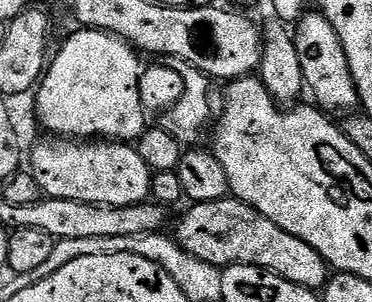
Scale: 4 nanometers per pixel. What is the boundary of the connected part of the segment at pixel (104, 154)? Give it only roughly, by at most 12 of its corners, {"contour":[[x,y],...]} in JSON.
{"contour":[[41,138],[50,200],[135,206],[153,173],[125,142]]}

